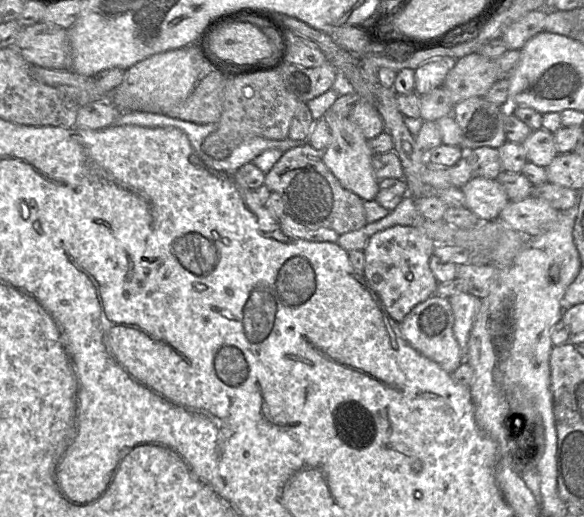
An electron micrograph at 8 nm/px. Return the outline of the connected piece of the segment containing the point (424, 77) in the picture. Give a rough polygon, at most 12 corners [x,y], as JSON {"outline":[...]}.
{"outline":[[432,58],[415,70],[414,92],[441,87],[456,61]]}

